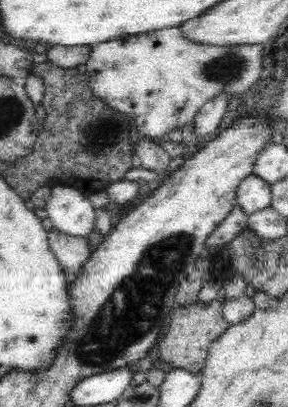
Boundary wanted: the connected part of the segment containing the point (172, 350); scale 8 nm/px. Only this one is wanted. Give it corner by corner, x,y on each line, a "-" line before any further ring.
213,300
210,303
197,301
190,306
176,307
168,317
170,327
165,327
168,333
164,341
159,343
162,361
200,375
209,347
229,328
229,323
222,314
222,306
222,300

